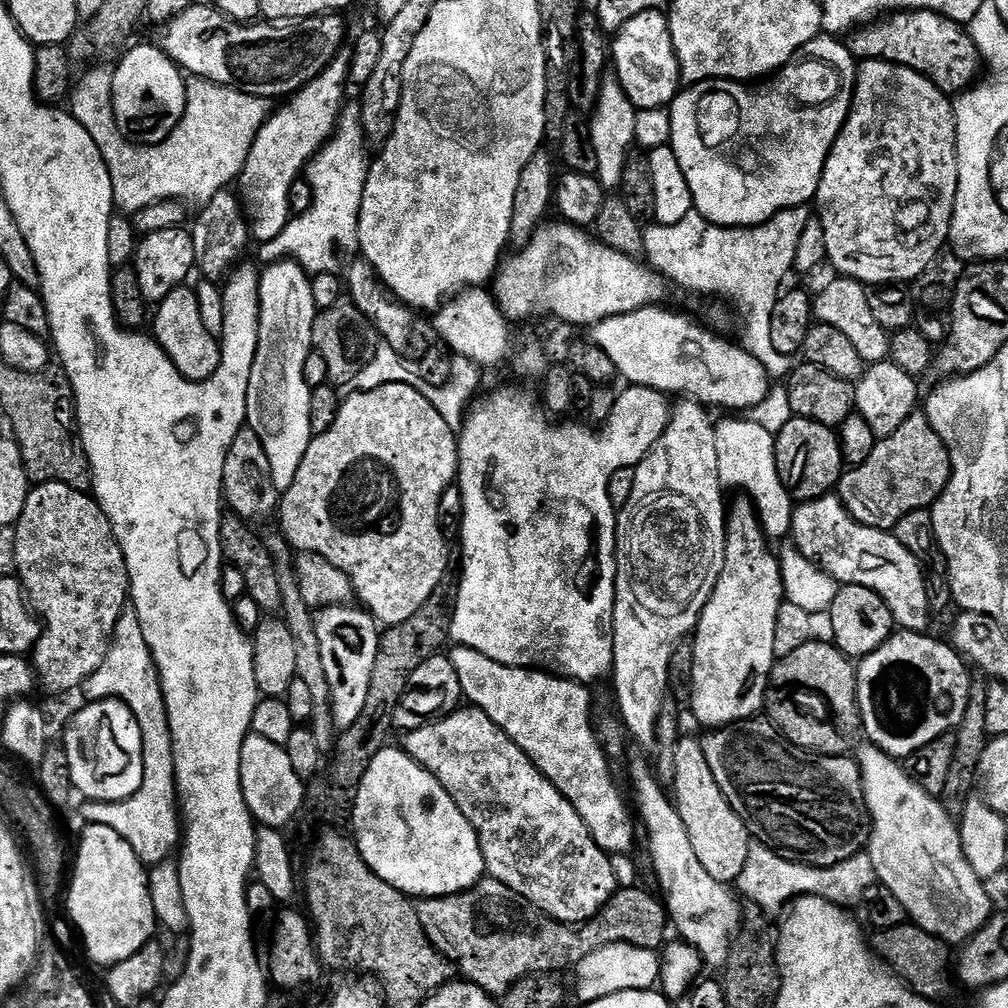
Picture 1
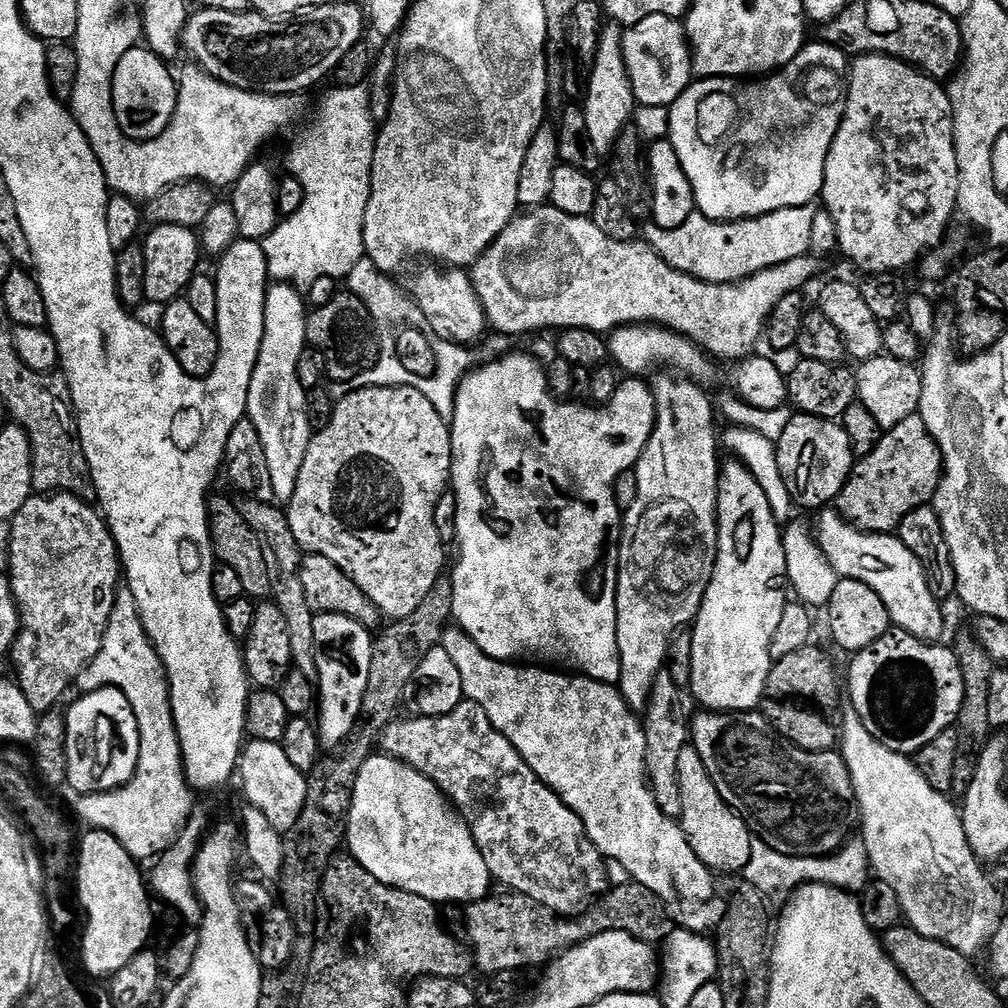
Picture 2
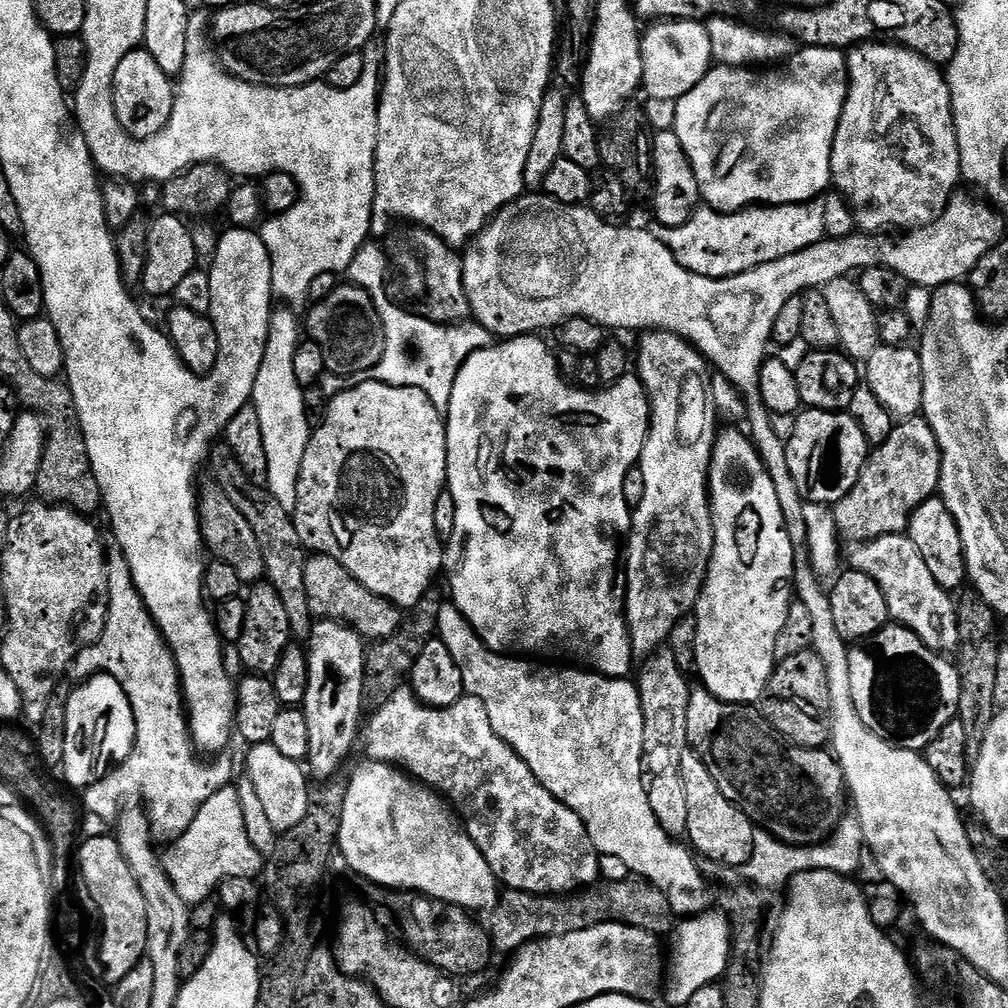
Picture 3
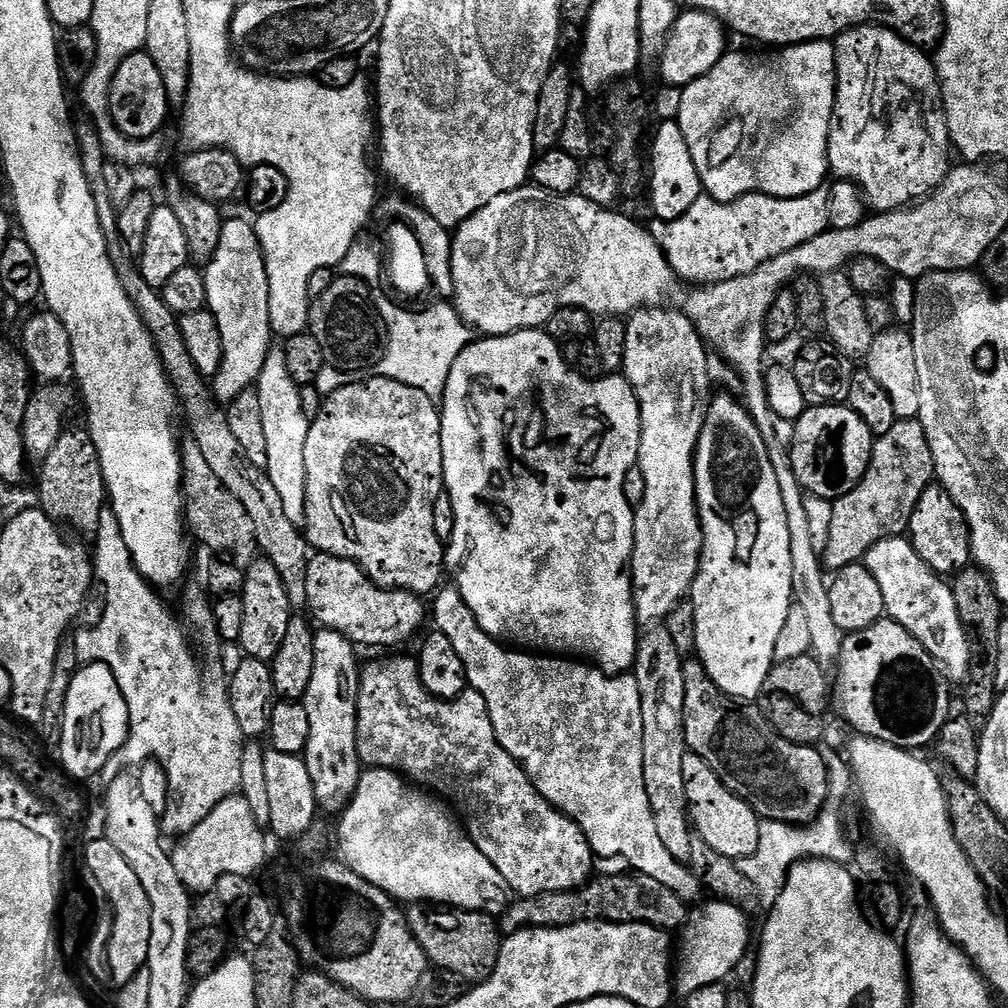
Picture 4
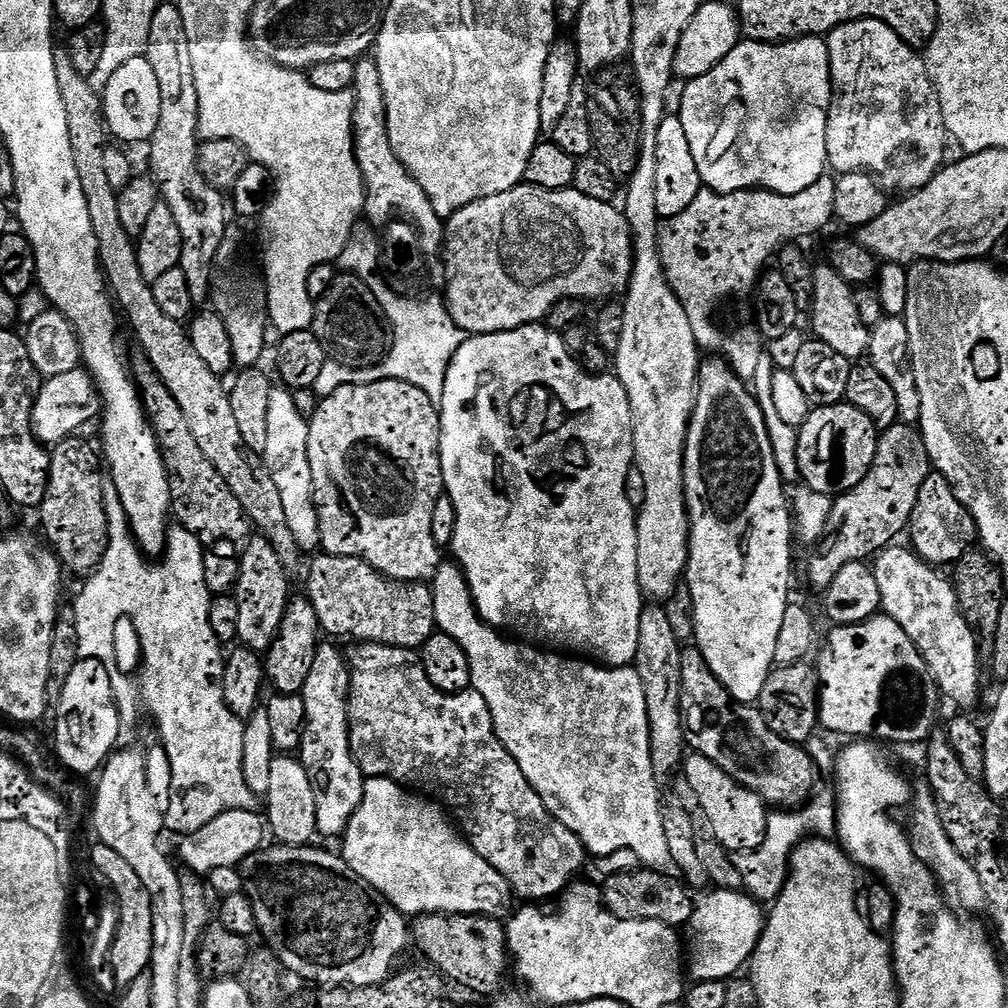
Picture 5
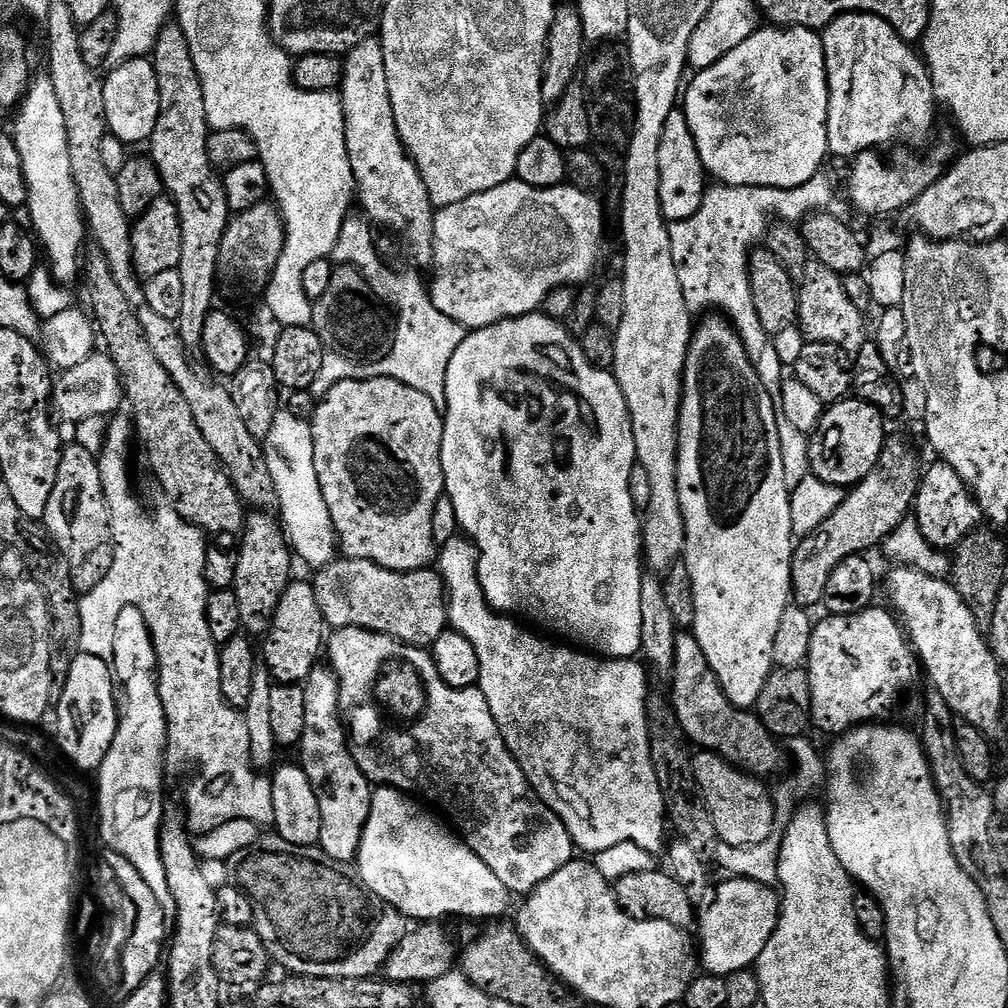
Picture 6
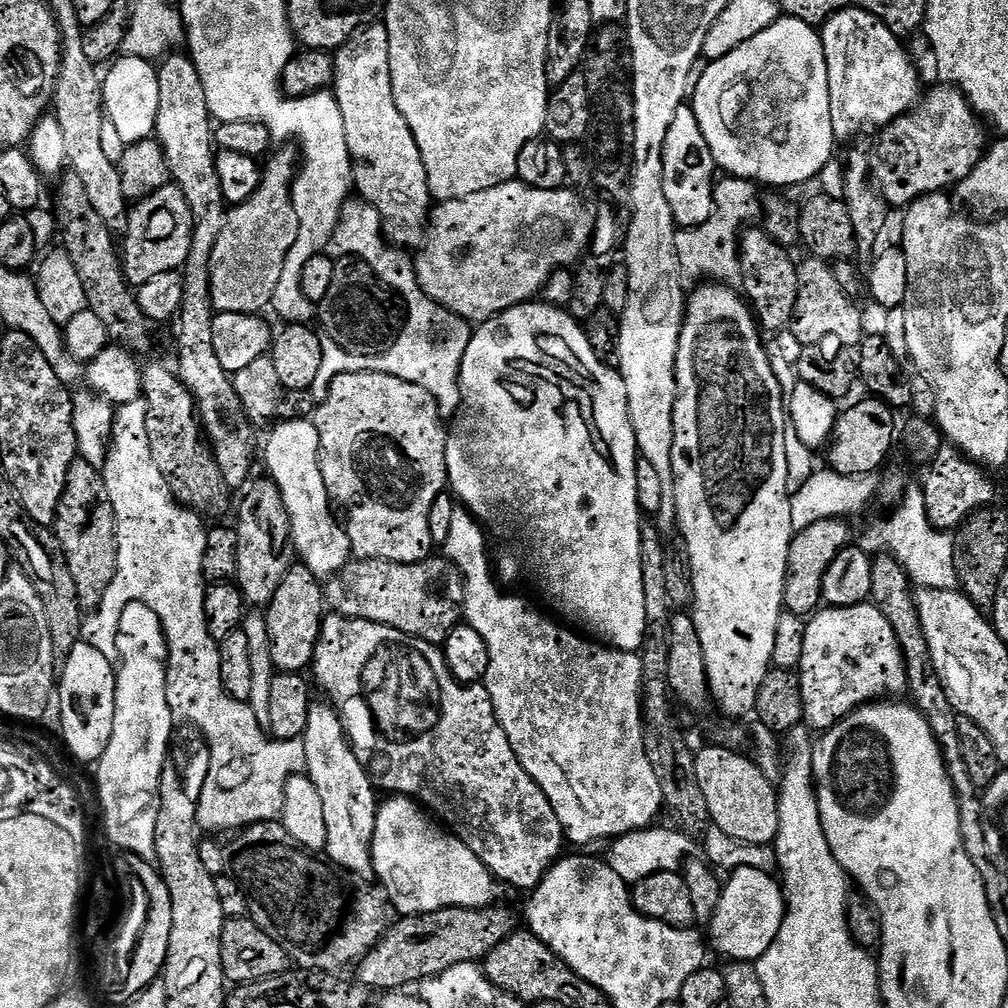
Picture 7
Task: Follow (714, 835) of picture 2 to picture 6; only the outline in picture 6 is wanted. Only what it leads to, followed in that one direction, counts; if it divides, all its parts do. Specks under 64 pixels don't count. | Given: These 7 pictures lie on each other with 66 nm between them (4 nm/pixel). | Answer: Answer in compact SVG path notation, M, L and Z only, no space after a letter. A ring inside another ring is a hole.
M700 750L691 759L694 778L705 796L719 843L734 848L755 848L775 833L775 808L763 779L734 767L716 752Z

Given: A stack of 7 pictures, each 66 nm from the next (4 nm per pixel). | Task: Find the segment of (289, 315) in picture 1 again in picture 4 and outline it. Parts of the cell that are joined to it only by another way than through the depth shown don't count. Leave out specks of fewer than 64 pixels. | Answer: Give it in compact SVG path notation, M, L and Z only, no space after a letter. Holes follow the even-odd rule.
M274 346L268 352L258 381L258 391L262 402L262 426L266 430L266 471L282 498L286 518L300 526L306 518L306 434L309 423L302 414L300 388L291 380L283 347Z

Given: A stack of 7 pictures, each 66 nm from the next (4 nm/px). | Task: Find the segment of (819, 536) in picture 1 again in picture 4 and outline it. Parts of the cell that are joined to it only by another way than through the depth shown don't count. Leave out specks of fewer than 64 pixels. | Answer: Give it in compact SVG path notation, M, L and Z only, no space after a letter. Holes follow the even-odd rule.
M911 539L878 542L864 555L864 567L874 574L882 590L885 613L905 628L934 657L949 681L963 681L968 673L968 639L954 606L951 587L914 550Z

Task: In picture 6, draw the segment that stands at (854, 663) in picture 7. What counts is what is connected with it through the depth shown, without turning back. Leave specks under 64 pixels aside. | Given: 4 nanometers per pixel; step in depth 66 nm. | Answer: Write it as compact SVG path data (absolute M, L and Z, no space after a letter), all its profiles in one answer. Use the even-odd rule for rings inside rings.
M873 606L849 616L828 614L823 617L824 621L816 624L810 638L806 671L810 678L812 724L820 727L822 731L839 734L862 724L880 722L888 718L895 708L904 720L919 721L923 717L926 680L922 675L921 665L901 621L885 608Z

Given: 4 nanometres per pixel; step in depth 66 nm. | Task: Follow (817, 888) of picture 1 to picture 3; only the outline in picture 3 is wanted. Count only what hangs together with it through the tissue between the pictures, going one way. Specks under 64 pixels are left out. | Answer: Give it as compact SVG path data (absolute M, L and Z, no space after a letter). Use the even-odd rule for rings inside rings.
M855 816L843 821L828 841L816 845L788 845L769 832L757 831L755 850L753 852L752 873L753 883L761 889L785 887L795 879L798 873L814 872L818 869L836 872L840 875L854 876L866 856L865 835L862 833L862 824Z

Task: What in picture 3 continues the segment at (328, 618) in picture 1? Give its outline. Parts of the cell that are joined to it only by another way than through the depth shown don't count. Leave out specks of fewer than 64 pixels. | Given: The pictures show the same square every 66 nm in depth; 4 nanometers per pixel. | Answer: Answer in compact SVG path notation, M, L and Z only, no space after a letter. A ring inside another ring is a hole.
M316 620L306 641L306 651L310 666L310 686L307 687L302 705L306 714L306 727L310 730L310 750L306 764L310 772L312 767L311 775L316 775L317 781L327 782L347 762L362 732L360 707L366 697L366 641L353 628L338 620Z

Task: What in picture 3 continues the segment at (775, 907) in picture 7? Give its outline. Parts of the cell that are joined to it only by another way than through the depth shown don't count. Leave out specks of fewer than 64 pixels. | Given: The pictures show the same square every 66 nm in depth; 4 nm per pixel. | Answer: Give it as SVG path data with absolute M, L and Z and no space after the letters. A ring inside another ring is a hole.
M705 914L691 917L690 922L680 922L675 925L674 937L676 936L676 964L669 963L666 968L666 996L676 1006L682 1006L690 1002L690 994L696 993L699 988L709 982L716 982L723 977L726 965L730 962L732 953L732 928L728 925L728 918L723 914Z

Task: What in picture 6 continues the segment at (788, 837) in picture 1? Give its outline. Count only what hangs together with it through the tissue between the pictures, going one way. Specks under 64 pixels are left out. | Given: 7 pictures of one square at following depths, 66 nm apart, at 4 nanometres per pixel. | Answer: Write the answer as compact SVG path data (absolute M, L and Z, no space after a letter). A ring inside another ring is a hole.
M680 630L676 633L674 642L674 666L670 677L672 692L670 691L670 703L673 714L680 724L685 737L691 743L696 743L697 749L705 752L716 752L721 758L730 762L736 768L741 768L743 772L749 773L757 778L772 778L781 771L780 756L782 748L777 737L771 736L766 730L766 726L756 715L755 711L746 708L736 708L730 702L730 698L722 690L702 646L698 642L695 631Z

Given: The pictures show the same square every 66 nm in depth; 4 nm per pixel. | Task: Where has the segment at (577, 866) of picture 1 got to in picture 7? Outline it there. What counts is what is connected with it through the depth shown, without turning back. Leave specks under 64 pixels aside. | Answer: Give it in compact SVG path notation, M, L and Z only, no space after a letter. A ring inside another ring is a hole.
M328 614L325 615L324 625L316 643L316 653L312 659L310 672L311 675L316 675L321 690L329 696L325 697L340 715L340 721L344 723L344 732L348 735L348 743L355 750L358 762L367 770L373 785L380 790L385 788L385 793L399 794L419 801L429 813L439 817L463 844L470 846L470 850L474 850L474 854L478 854L478 858L492 871L492 875L497 881L503 882L505 880L506 883L513 884L516 888L535 889L536 885L548 873L549 868L561 859L562 853L565 851L565 849L563 850L564 844L566 845L564 827L560 824L558 814L554 814L554 806L550 806L544 791L536 785L534 778L530 778L530 774L526 774L526 770L518 762L518 758L506 738L506 730L502 730L502 726L494 714L490 694L480 684L458 683L448 668L443 651L433 641L424 640L421 636L411 636L402 630L394 630L390 626L382 626L378 622L366 622L349 616Z

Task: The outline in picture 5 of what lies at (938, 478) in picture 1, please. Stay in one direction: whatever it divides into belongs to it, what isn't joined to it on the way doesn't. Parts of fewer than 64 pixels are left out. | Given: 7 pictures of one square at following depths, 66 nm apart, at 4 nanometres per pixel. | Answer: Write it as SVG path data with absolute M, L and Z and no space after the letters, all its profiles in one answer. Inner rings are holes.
M897 422L894 426L883 429L876 442L876 453L872 469L854 486L854 490L844 492L832 501L828 521L825 522L819 540L811 545L812 553L808 556L808 580L820 594L827 592L830 582L838 575L842 566L850 566L850 562L867 561L884 551L893 543L895 536L905 535L911 525L914 514L914 502L918 502L918 490L922 490L922 482L934 471L932 459L924 445L924 438L911 424Z

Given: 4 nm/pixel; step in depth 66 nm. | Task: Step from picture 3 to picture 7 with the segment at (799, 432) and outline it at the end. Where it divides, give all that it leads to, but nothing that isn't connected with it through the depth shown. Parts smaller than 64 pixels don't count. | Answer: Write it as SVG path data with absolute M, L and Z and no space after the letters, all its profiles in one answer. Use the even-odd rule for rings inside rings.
M867 399L858 401L853 408L848 408L845 412L843 409L837 415L836 424L832 427L831 437L826 445L826 453L828 452L826 464L829 469L838 474L852 476L879 473L885 467L884 459L887 458L892 443L895 440L897 443L897 413L885 400Z

